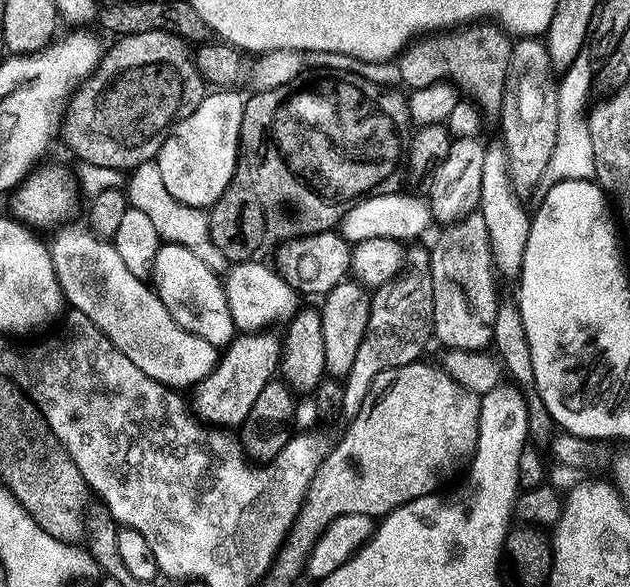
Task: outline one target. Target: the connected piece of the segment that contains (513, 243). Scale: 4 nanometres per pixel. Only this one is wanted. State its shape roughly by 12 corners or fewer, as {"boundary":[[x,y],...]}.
{"boundary":[[500,142],[483,157],[479,214],[496,274],[520,276],[530,212]]}

